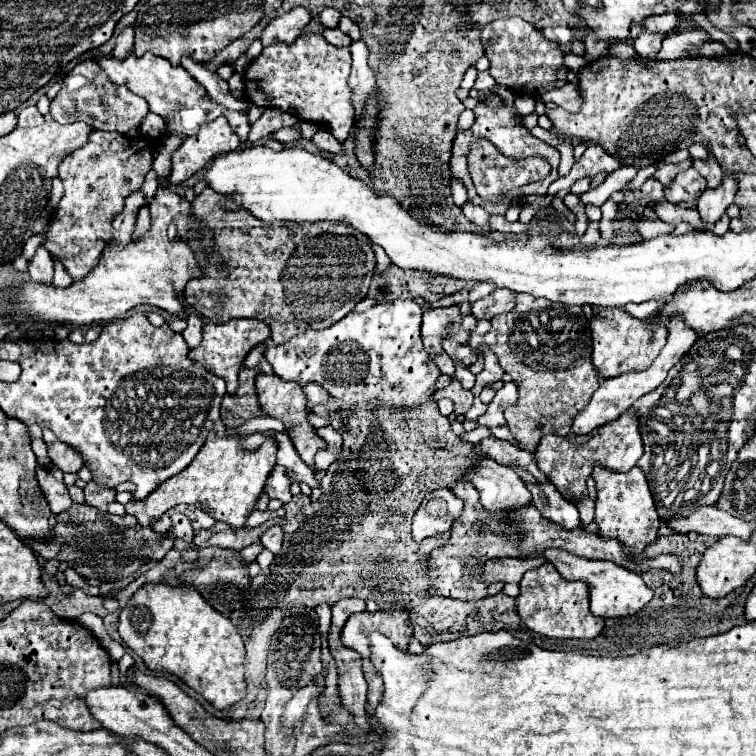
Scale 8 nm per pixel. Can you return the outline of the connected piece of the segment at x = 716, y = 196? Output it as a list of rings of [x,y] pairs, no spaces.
[[[732,173],[724,175],[724,183],[720,183],[720,187],[716,189],[706,189],[700,199],[698,199],[698,213],[704,225],[708,223],[716,223],[728,209],[728,205],[734,201],[738,187],[736,187],[736,179],[732,179]]]

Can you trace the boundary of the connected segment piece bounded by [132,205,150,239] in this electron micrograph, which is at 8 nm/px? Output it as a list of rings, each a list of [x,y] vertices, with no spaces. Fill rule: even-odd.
[[[142,205],[138,211],[138,223],[136,223],[136,231],[132,233],[132,239],[142,235],[142,231],[146,231],[148,227],[150,227],[150,213],[148,213],[148,207]]]

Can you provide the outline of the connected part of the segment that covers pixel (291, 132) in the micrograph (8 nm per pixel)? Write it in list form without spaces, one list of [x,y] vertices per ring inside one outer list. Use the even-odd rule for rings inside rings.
[[[282,127],[282,129],[274,131],[274,133],[272,133],[272,137],[274,137],[276,141],[280,141],[282,145],[288,145],[288,143],[296,141],[296,139],[300,137],[300,133],[296,131],[296,127]]]

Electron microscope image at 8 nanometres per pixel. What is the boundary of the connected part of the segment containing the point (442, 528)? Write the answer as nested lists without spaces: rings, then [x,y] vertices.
[[[436,489],[426,493],[412,523],[414,541],[450,531],[450,525],[460,515],[460,509],[462,503],[450,493],[450,489]]]

